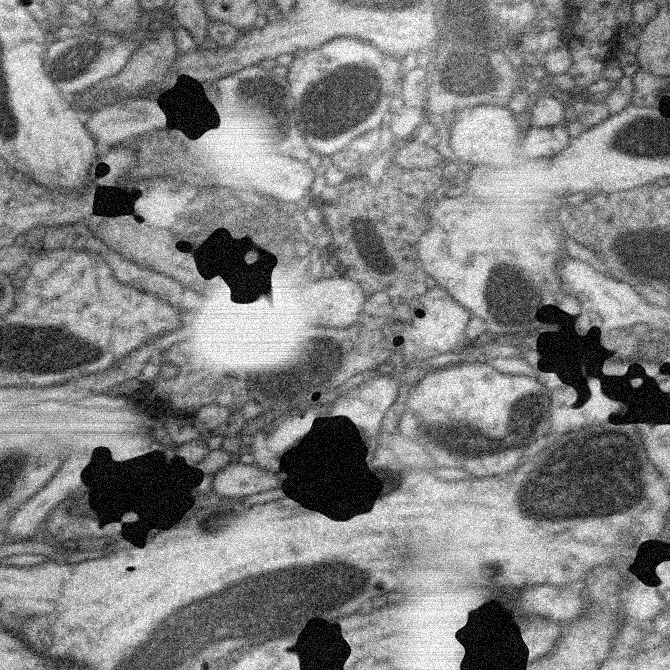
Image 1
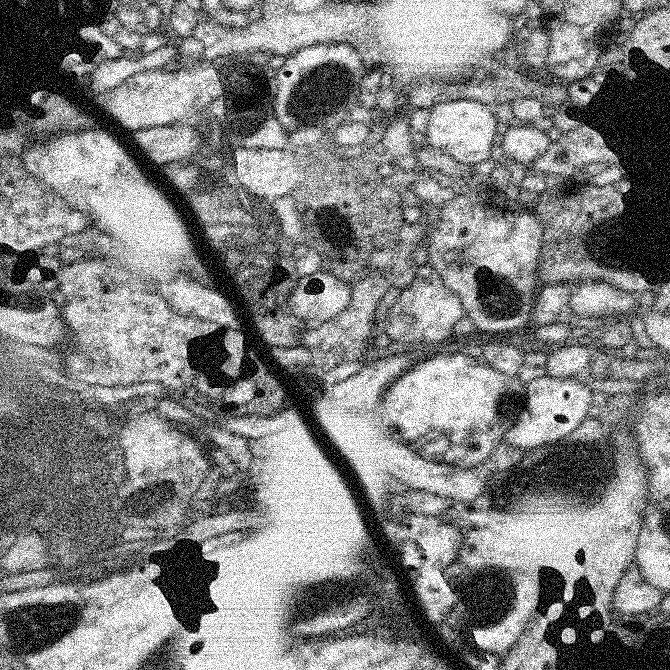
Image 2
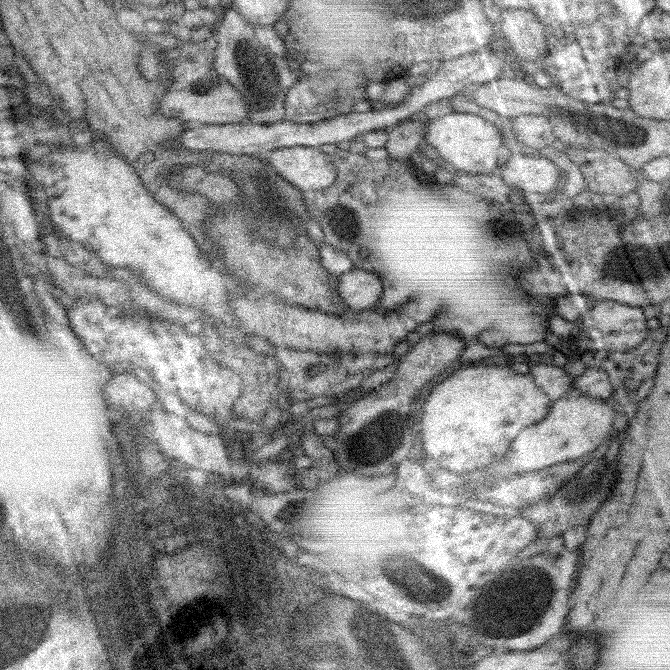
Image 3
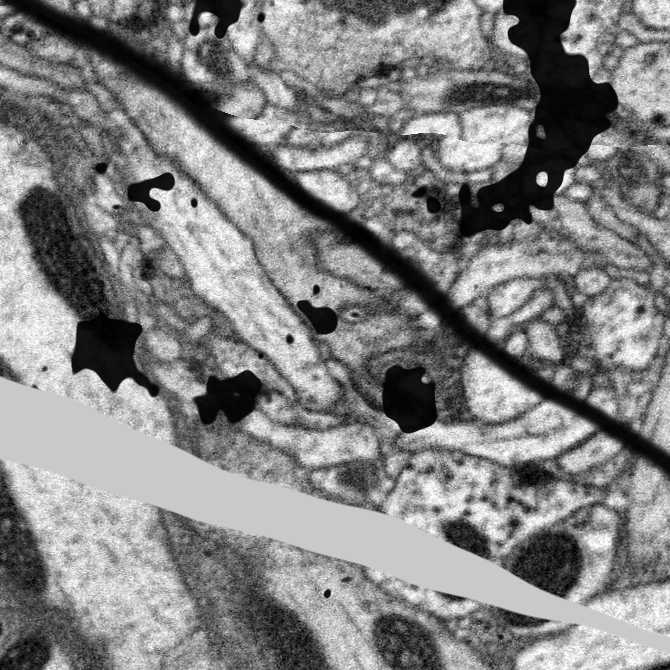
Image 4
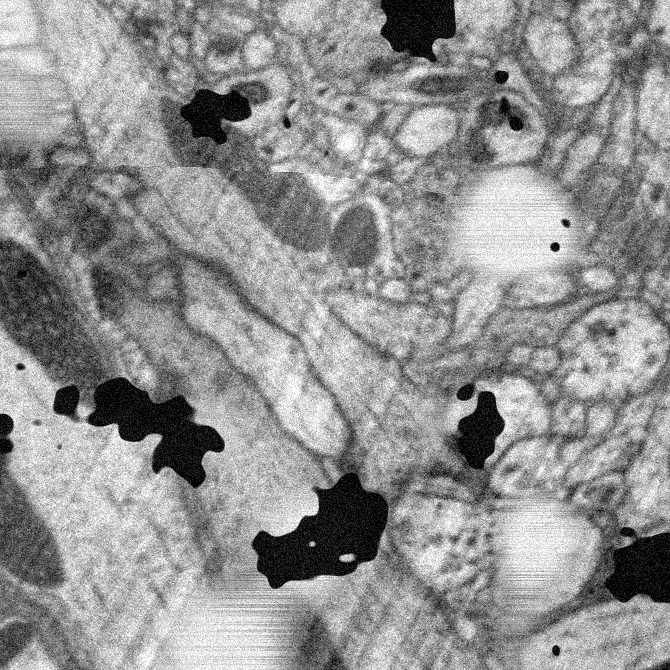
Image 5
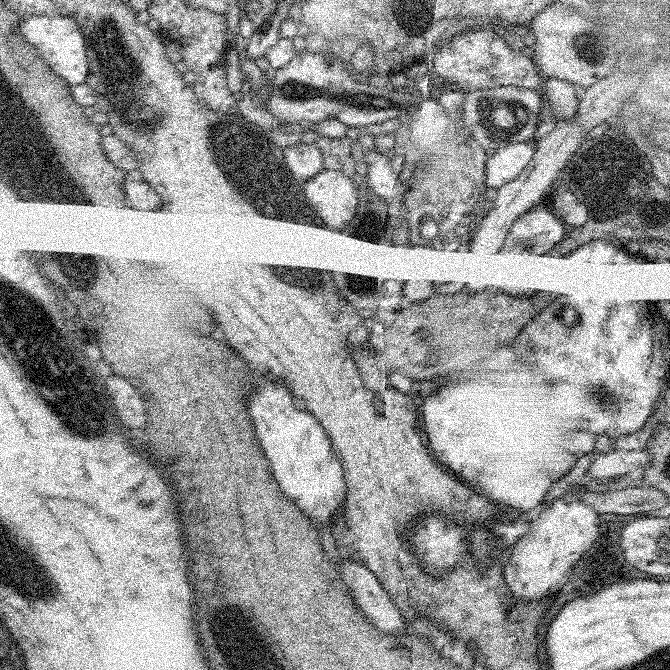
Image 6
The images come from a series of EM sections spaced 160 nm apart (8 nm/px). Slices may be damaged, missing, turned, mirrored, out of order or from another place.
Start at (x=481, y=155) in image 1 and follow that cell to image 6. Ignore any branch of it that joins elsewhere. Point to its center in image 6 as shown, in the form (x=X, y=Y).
(x=427, y=122)

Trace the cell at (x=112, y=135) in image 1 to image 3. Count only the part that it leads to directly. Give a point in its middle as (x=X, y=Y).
(x=209, y=102)

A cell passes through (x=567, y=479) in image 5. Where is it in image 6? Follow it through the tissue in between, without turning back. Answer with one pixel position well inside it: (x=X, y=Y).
(x=616, y=464)

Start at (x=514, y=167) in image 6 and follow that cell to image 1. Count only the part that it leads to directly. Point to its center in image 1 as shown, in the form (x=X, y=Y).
(x=541, y=143)

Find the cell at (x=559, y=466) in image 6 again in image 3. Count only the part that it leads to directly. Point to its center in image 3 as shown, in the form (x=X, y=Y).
(x=551, y=377)

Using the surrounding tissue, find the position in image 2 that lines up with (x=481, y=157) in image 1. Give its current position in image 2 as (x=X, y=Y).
(x=464, y=148)

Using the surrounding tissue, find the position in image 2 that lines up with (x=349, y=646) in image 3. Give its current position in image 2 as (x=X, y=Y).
(x=377, y=640)

